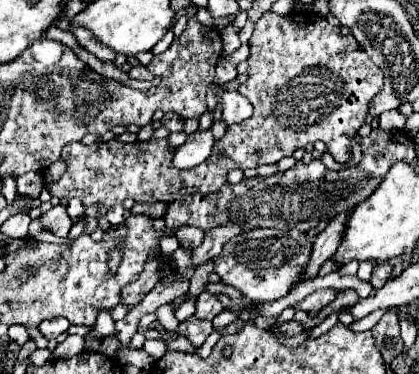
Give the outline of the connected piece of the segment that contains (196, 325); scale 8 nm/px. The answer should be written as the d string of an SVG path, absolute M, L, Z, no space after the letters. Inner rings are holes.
M188 317L188 319L186 319L184 323L180 323L180 327L176 329L176 333L188 337L194 347L200 347L212 331L214 331L214 329L212 329L212 321L202 321L202 319L194 319L194 317Z

